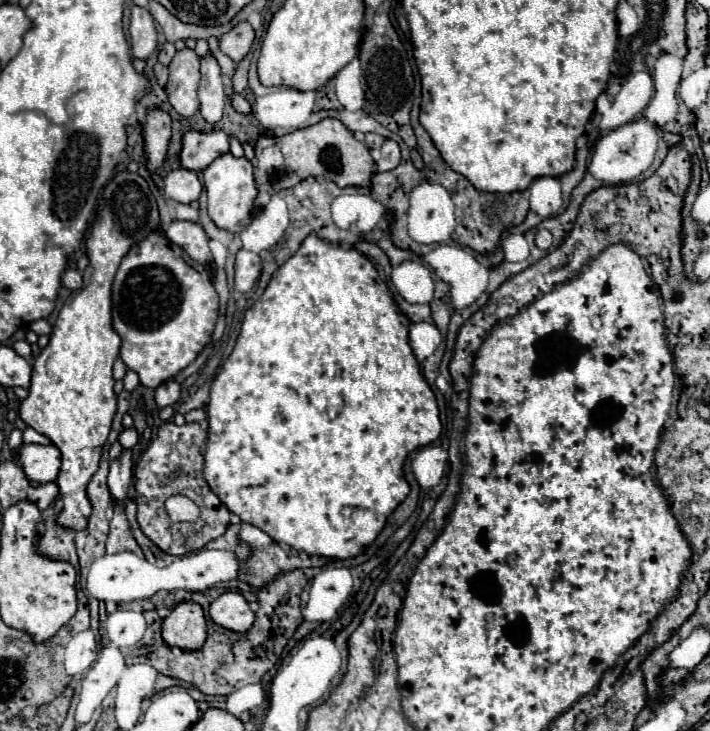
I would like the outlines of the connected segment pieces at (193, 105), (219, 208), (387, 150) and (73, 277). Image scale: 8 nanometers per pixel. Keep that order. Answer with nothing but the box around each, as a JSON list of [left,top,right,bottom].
[[165,50,199,118],[203,154,257,232],[377,140,401,172],[61,268,83,290]]

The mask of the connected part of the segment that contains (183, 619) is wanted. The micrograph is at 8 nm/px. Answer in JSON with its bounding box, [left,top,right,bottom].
[163,602,207,650]

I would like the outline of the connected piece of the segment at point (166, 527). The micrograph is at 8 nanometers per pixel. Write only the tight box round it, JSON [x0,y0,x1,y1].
[135,422,231,556]

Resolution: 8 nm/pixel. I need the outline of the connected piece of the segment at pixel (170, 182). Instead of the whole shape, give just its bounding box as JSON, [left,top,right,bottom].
[165,168,203,204]

